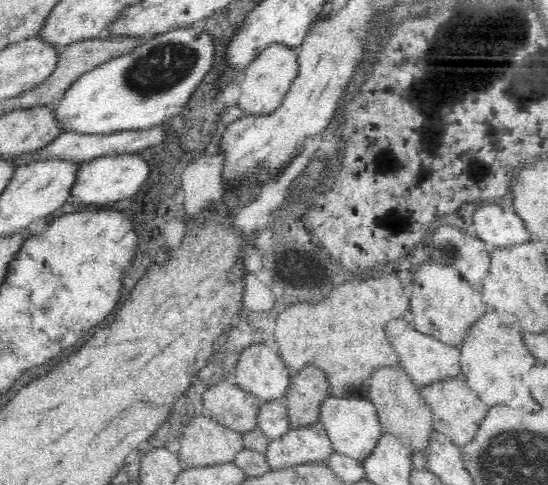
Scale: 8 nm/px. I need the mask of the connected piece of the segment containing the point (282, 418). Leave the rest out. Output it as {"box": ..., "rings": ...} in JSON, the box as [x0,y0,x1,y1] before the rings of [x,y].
{"box":[256,398,292,440],"rings":[[[281,398],[260,400],[256,417],[257,428],[270,440],[278,438],[292,427],[287,407]]]}

